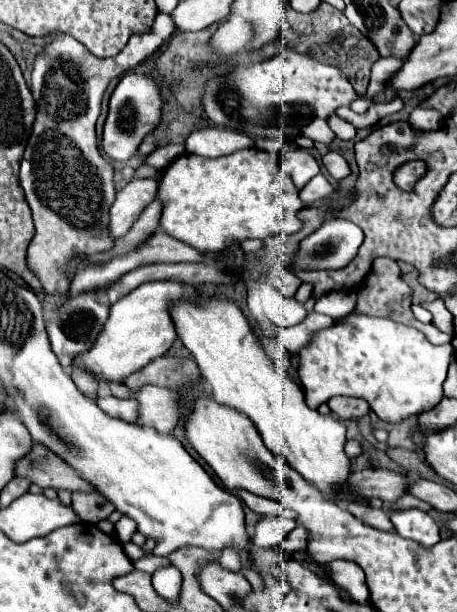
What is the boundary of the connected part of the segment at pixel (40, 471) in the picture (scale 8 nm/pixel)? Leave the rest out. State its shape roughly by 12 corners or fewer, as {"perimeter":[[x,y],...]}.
{"perimeter":[[44,445],[18,461],[16,475],[40,487],[92,491]]}

